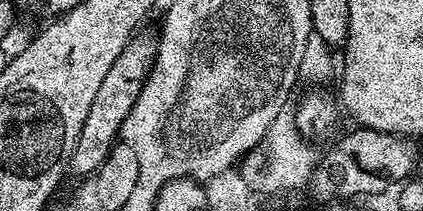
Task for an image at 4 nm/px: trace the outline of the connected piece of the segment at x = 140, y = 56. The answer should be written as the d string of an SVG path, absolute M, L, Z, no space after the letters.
M134 35L122 47L122 55L110 63L110 71L106 71L106 79L98 86L98 91L90 103L90 111L86 114L86 123L82 123L82 131L78 135L78 143L74 143L74 151L68 160L68 173L76 177L88 177L95 169L104 165L108 152L118 141L120 127L126 115L138 103L138 95L142 91L144 81L148 78L148 72L152 70L152 64L156 62L157 38L140 37Z

